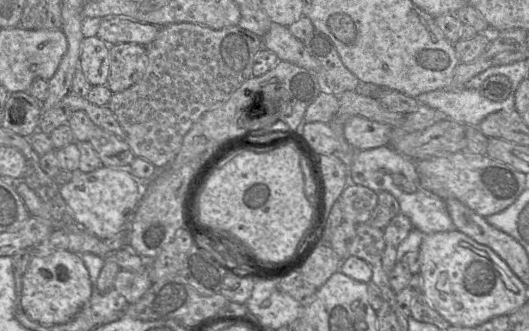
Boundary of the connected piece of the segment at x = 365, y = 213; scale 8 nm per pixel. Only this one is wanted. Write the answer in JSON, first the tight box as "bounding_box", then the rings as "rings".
{"bounding_box":[339,183,378,225],"rings":[[[348,183],[339,197],[342,219],[355,225],[366,223],[378,202],[378,194],[361,185]]]}

